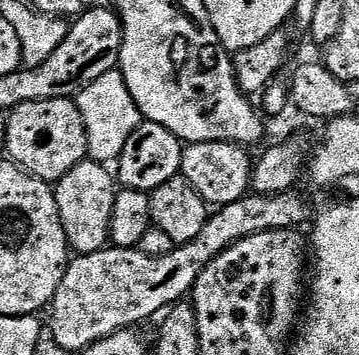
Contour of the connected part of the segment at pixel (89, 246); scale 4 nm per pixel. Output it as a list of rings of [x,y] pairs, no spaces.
[[[85,159],[72,167],[58,182],[54,194],[64,223],[64,235],[75,254],[100,252],[111,240],[110,224],[119,190],[116,177],[105,164]]]

